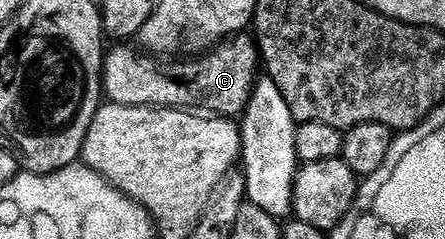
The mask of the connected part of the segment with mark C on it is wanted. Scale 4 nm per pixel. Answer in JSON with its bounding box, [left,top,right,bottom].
[103,33,259,117]

